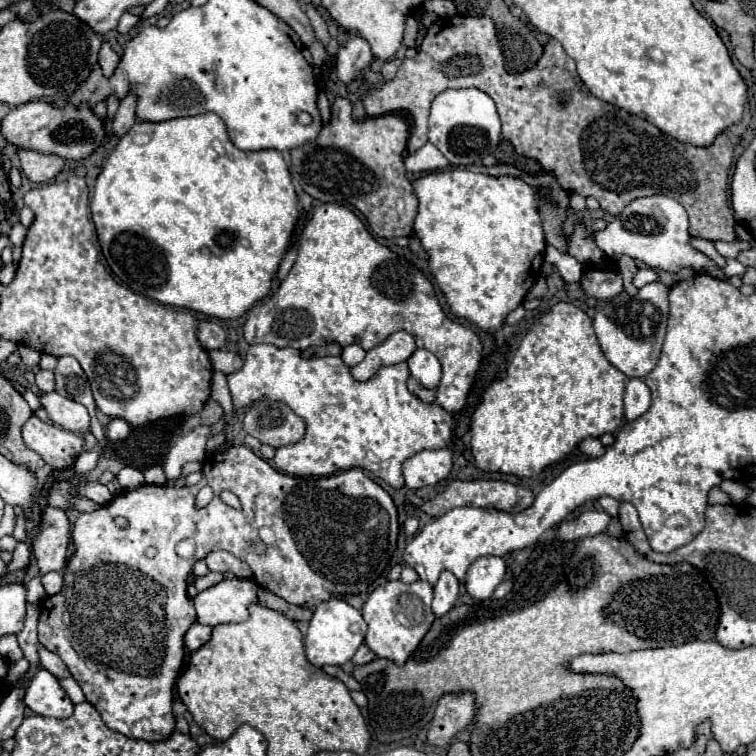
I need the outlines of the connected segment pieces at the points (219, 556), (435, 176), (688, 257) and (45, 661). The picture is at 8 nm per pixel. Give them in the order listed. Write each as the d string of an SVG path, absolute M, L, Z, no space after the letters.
M215 551L215 553L207 555L205 563L209 565L211 571L221 571L221 573L231 571L231 573L237 575L237 578L248 579L252 575L251 569L247 567L247 563L243 563L241 559L237 559L235 555L231 555L227 551Z
M459 167L421 175L413 181L413 193L419 201L413 235L419 237L421 247L429 255L429 269L445 295L451 313L455 317L469 319L485 333L499 331L507 315L523 303L527 291L541 277L545 237L539 207L545 205L547 199L521 177L491 177Z
M651 195L633 199L625 207L625 221L621 217L615 217L603 231L595 231L595 241L601 251L605 251L611 259L619 259L623 255L643 261L651 269L661 271L681 271L685 267L707 273L717 279L725 279L725 271L709 259L705 253L691 247L691 235L689 235L689 219L683 205L679 205L675 199L669 199L665 195Z
M39 645L39 655L41 655L41 665L43 665L47 671L51 671L55 677L59 677L59 679L71 677L67 665L65 665L57 655L53 655L51 651L47 651L47 649L41 647L41 645Z

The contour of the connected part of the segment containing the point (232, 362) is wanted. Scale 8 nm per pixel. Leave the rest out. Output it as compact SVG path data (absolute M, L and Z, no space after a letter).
M227 349L209 351L209 357L211 357L211 363L213 363L213 369L223 371L225 375L235 373L235 371L239 371L243 367L243 359L237 353L227 351Z

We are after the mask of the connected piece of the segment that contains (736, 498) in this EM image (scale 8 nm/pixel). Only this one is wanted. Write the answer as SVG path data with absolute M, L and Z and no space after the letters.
M725 481L725 483L721 483L721 489L731 497L733 503L743 503L749 495L749 487L745 487L743 483L737 483L737 481Z

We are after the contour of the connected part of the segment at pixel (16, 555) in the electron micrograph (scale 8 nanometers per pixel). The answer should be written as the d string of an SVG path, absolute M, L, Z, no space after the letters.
M19 541L15 551L13 551L13 561L7 565L7 571L17 571L17 569L23 569L29 565L29 555L31 555L31 549L27 543Z

